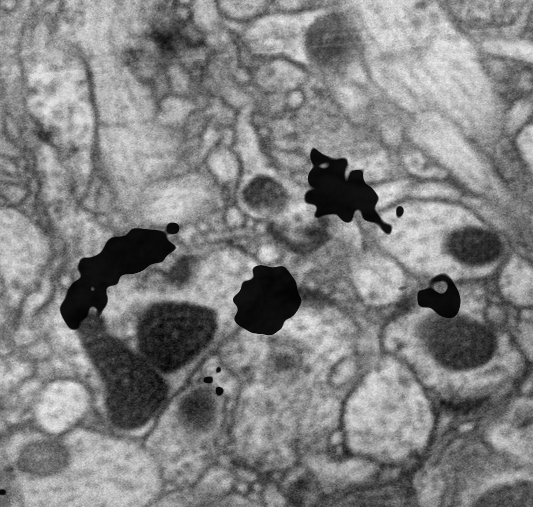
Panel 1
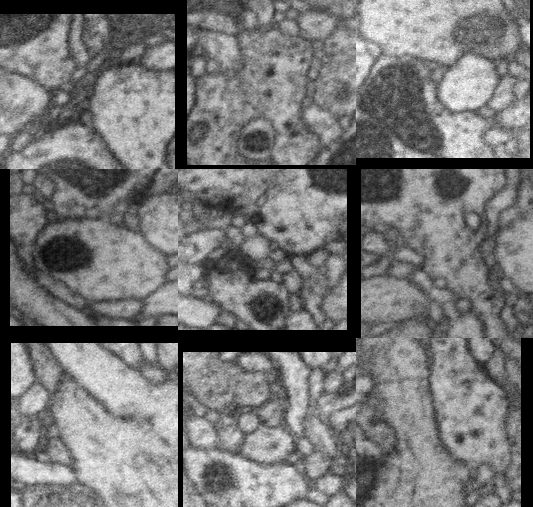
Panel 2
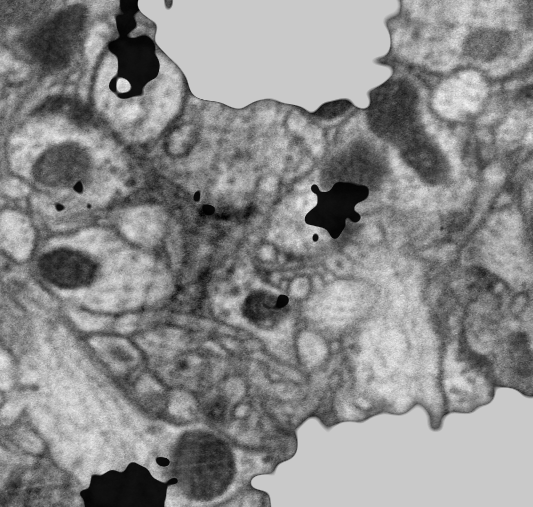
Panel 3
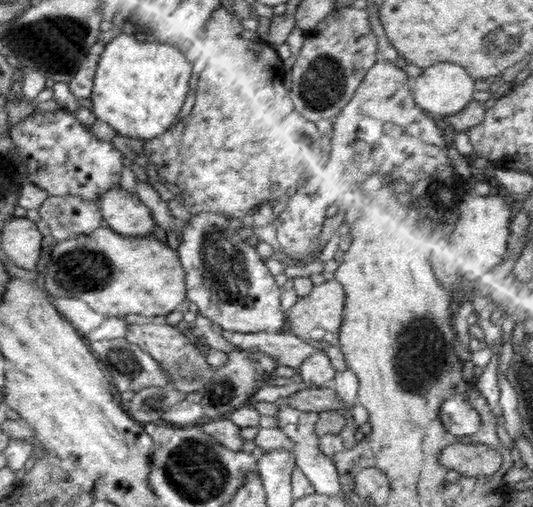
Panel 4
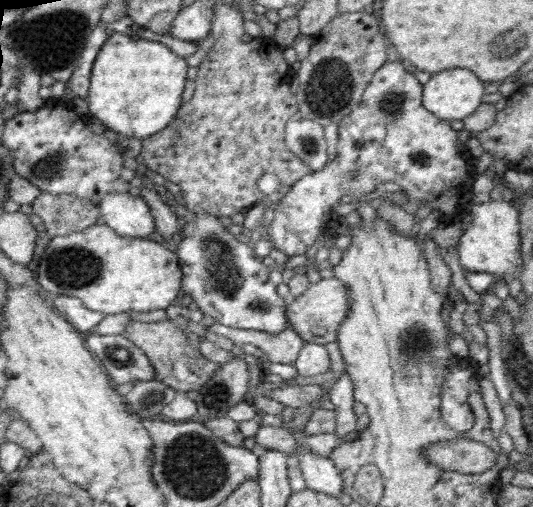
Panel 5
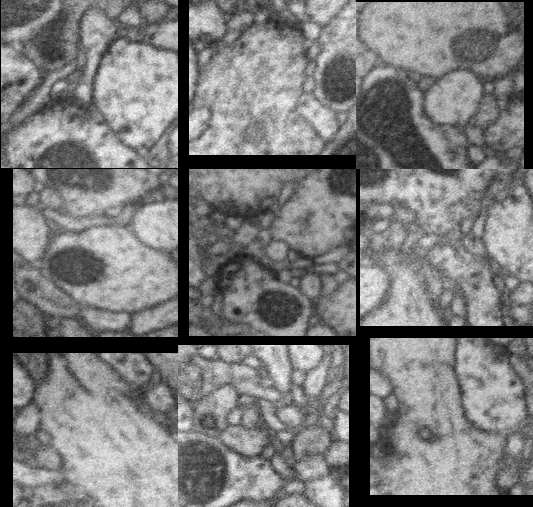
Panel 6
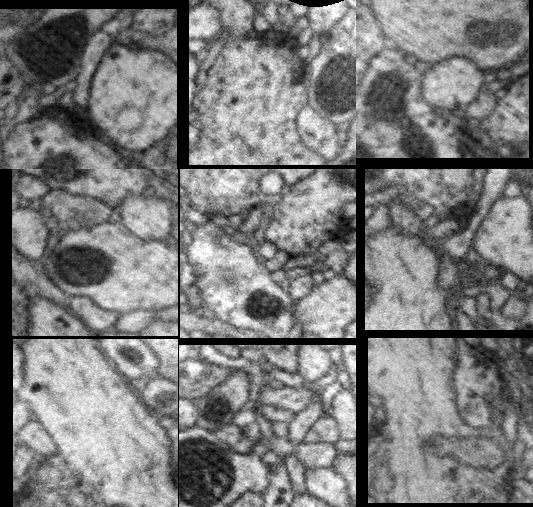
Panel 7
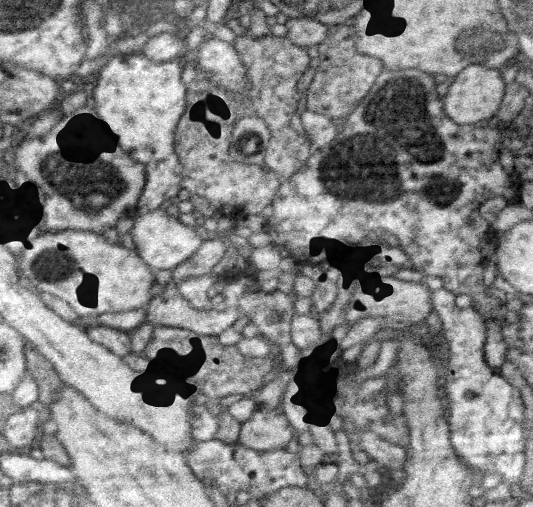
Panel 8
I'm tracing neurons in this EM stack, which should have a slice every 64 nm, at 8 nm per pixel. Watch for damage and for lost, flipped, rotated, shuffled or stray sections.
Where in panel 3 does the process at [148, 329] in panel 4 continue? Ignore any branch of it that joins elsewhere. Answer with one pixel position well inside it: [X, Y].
[170, 352]

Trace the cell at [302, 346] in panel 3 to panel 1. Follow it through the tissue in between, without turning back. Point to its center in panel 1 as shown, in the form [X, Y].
[224, 166]

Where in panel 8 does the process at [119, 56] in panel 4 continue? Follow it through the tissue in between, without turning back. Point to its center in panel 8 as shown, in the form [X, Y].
[140, 101]

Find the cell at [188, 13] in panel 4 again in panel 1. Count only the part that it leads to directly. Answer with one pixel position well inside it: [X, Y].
[357, 470]

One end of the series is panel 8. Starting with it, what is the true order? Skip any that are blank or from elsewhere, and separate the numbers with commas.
8, 2, 1, 6, 3, 7, 5, 4

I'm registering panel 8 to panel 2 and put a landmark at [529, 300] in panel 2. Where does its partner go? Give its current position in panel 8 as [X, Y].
[524, 301]

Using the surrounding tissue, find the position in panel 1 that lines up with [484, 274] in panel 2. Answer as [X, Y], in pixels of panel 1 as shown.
[55, 226]

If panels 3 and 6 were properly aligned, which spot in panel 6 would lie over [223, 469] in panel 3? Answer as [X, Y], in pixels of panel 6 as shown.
[216, 476]

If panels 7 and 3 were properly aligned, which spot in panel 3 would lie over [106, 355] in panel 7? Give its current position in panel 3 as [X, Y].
[94, 355]

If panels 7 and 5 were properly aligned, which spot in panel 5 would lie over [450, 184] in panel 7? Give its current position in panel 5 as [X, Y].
[441, 192]

